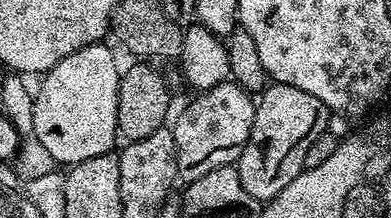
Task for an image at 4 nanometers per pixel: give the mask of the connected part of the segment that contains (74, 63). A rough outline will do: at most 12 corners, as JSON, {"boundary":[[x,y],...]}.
{"boundary":[[116,55],[43,72],[32,132],[57,165],[117,146]]}

